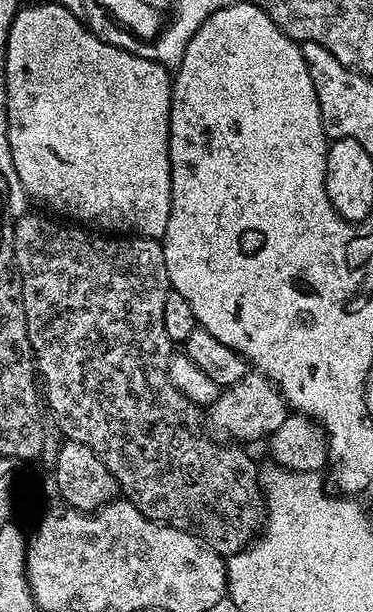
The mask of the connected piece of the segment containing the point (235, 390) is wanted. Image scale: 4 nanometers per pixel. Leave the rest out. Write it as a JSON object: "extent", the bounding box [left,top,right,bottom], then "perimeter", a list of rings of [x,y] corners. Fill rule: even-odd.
{"extent":[205,372,288,444],"perimeter":[[[249,372],[237,380],[237,384],[220,389],[217,400],[210,402],[205,418],[216,435],[224,434],[219,436],[239,444],[248,444],[247,442],[255,442],[258,438],[270,439],[271,434],[277,432],[281,424],[285,424],[288,413],[287,401],[280,394],[278,386],[273,385],[263,374]]]}

